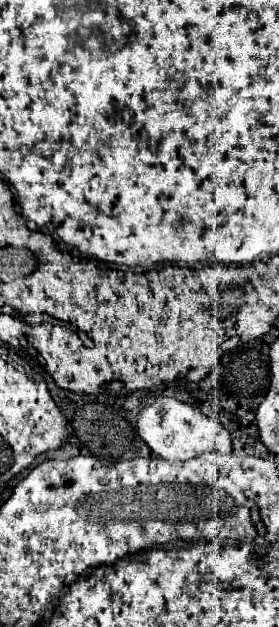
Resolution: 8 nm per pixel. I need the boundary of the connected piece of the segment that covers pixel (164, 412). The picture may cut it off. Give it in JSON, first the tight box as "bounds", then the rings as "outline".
{"bounds":[137,397,231,461],"outline":[[[159,397],[151,405],[143,407],[137,415],[137,433],[163,459],[185,461],[207,451],[231,453],[231,439],[227,429],[223,429],[215,419],[203,415],[199,409],[173,397]]]}

